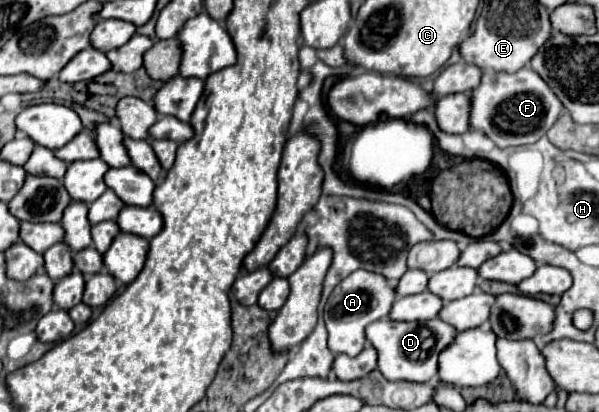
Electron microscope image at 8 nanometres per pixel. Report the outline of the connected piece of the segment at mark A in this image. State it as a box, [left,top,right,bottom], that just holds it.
[324,270,396,356]

